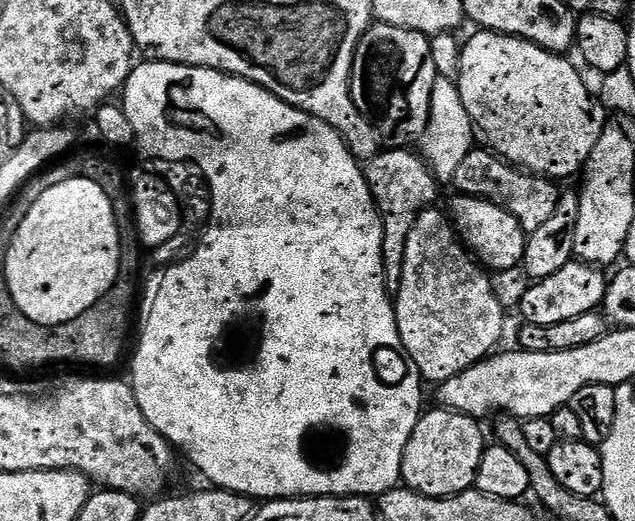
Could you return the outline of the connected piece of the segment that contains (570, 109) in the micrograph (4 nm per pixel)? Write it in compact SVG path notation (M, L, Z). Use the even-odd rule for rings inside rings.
M476 31L460 50L460 73L454 79L460 90L462 103L469 112L479 140L498 157L541 177L572 177L581 172L588 161L594 143L609 124L610 113L599 96L588 90L580 73L568 62L567 56L551 53L523 37L509 37L507 33Z

